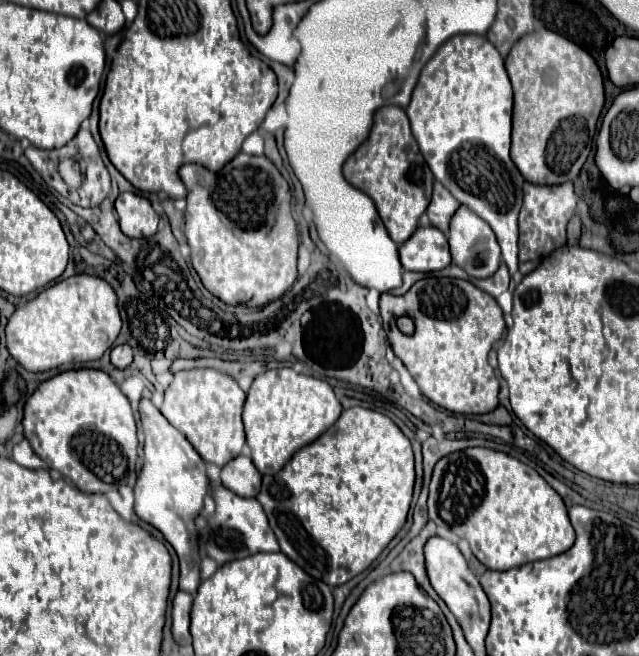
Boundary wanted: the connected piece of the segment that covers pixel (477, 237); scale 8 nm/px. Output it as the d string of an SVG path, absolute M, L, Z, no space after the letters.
M459 206L459 212L453 214L447 240L449 240L449 250L451 250L453 264L463 268L469 276L489 278L497 272L497 268L501 264L501 250L499 250L497 238L493 234L491 226L487 226L487 222L483 222L483 218L473 214L473 210L469 210L467 206Z

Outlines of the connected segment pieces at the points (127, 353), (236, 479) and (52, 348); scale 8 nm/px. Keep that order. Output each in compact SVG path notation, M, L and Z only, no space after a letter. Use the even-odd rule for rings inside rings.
M127 344L115 346L115 348L111 350L111 362L113 362L117 368L127 368L127 366L131 366L131 362L133 362L133 350L131 350L131 346L127 346Z
M241 454L221 468L221 482L237 496L251 498L251 496L257 496L261 488L261 474L253 466L251 458Z
M77 274L61 280L15 310L5 326L7 350L29 372L45 372L73 362L97 360L113 346L121 330L115 300L113 288L97 276Z

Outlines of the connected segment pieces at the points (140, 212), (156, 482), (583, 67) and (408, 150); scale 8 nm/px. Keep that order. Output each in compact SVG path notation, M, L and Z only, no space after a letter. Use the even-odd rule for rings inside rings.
M123 192L115 200L115 210L119 214L119 226L129 238L151 238L157 232L159 216L147 198Z
M141 398L139 416L145 434L143 444L143 468L135 484L135 514L139 520L157 528L163 538L175 548L181 562L181 590L195 594L201 582L198 550L198 530L195 530L195 518L203 508L203 498L209 488L205 474L205 462L187 442L187 438L175 430L165 416L153 406L151 400Z
M551 32L525 34L509 50L505 70L513 84L511 160L523 178L539 186L573 182L585 164L605 104L603 78L589 52Z
M383 106L375 112L369 138L347 158L343 164L343 176L375 202L375 208L395 244L401 244L415 232L417 218L425 212L435 182L411 134L409 118L399 106Z

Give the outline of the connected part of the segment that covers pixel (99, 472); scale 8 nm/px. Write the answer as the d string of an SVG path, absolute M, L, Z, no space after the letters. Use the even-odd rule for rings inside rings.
M93 368L67 370L45 380L25 402L21 424L33 452L49 468L59 470L65 478L69 478L81 492L107 494L111 490L117 490L127 474L135 472L139 442L137 442L137 426L133 410L129 406L127 396L103 370Z

